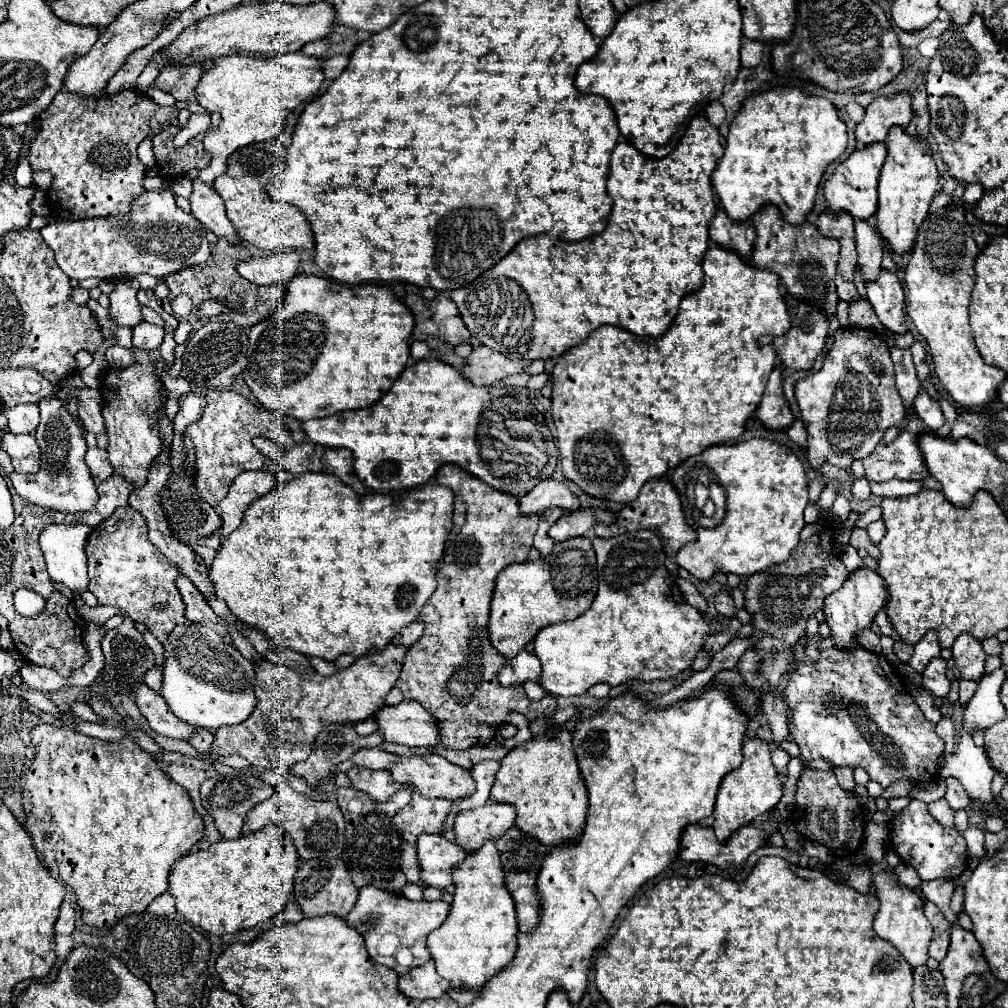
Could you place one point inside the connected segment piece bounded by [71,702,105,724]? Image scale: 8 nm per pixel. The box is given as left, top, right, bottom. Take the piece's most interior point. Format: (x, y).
(84, 712)

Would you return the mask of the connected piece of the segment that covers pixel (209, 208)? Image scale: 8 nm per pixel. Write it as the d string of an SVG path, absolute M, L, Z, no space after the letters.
M195 180L189 202L191 202L191 214L217 238L227 238L229 244L241 242L235 228L231 228L231 222L225 216L225 206L221 196L213 190L213 186Z

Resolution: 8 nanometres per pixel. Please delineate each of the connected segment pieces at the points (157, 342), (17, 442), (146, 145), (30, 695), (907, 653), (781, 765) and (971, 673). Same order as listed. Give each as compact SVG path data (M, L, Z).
M139 322L133 328L133 346L139 350L157 350L163 342L163 328L149 324L149 322Z
M5 434L1 448L11 456L13 468L19 474L33 474L39 470L39 446L31 434Z
M145 138L141 144L139 144L139 160L145 164L147 168L147 176L159 176L157 172L157 164L155 164L155 156L153 156L153 140L151 138Z
M31 690L31 692L25 692L23 698L25 698L29 704L33 704L39 712L43 712L43 714L47 714L47 716L51 716L51 718L61 716L61 712L57 712L57 706L55 706L45 694L41 694L41 692Z
M897 640L897 642L895 642L895 646L893 646L893 650L895 650L897 658L899 658L903 664L907 664L907 662L909 662L909 658L911 658L913 646L911 646L911 644L907 644L907 642L903 642L903 640Z
M775 748L773 750L773 766L775 766L775 770L783 772L787 768L787 764L789 764L789 754L785 750L781 750L781 748Z
M961 634L955 640L951 650L953 650L955 668L959 670L961 678L979 682L981 676L985 674L985 658L987 658L987 654L983 652L979 640L975 640L969 634Z

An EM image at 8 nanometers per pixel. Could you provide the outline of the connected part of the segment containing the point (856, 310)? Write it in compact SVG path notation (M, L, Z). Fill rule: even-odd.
M859 298L859 302L855 300L853 306L849 306L849 320L851 320L851 326L867 328L867 330L873 330L879 326L879 320L877 320L873 308L863 298Z

